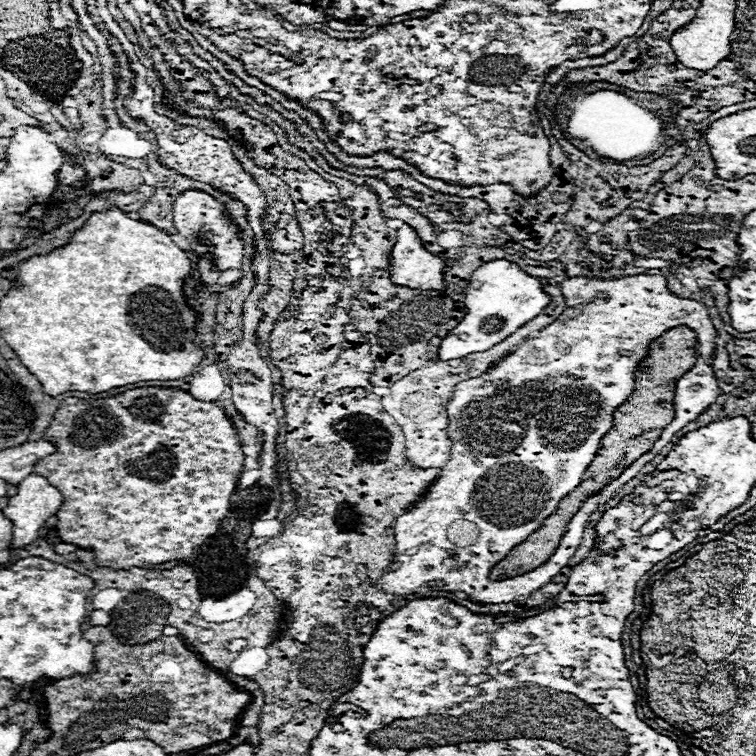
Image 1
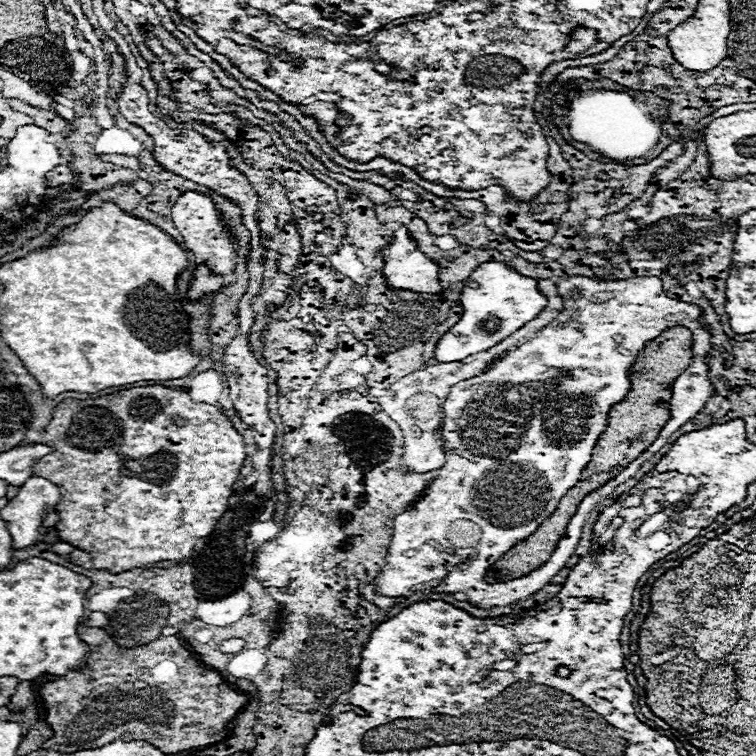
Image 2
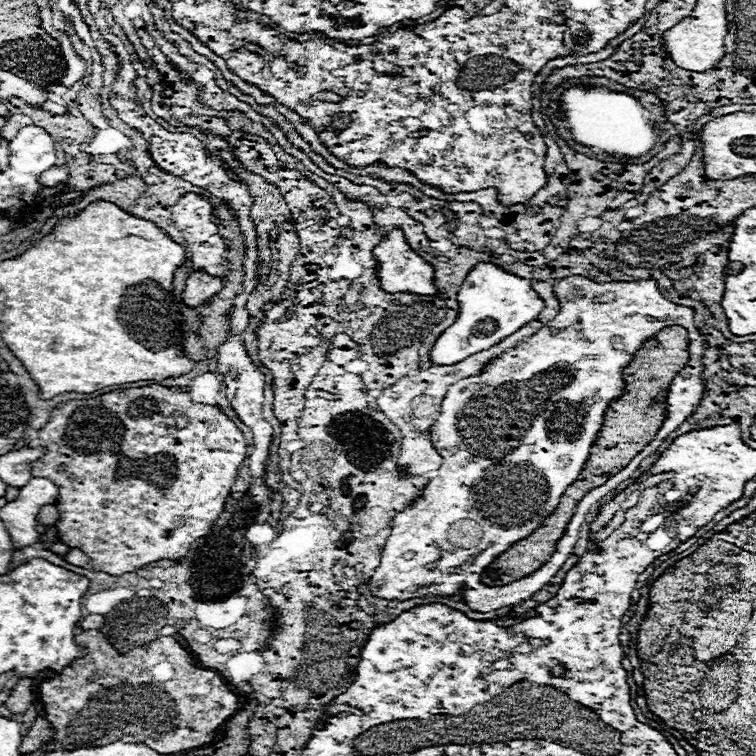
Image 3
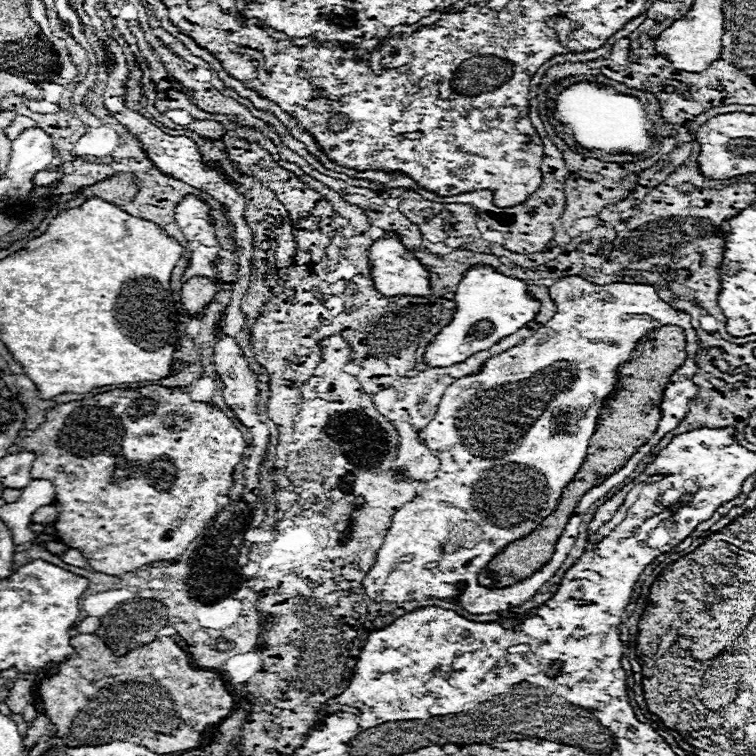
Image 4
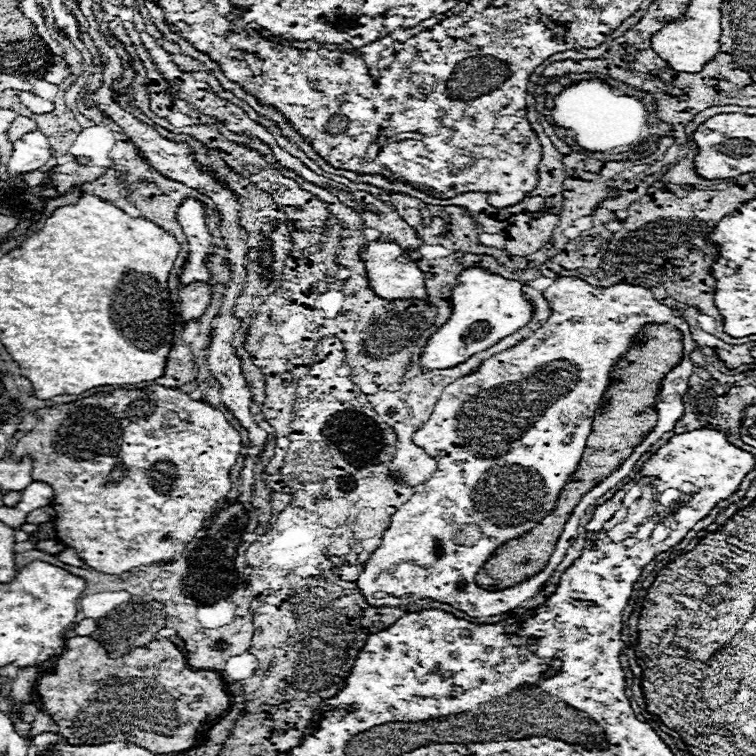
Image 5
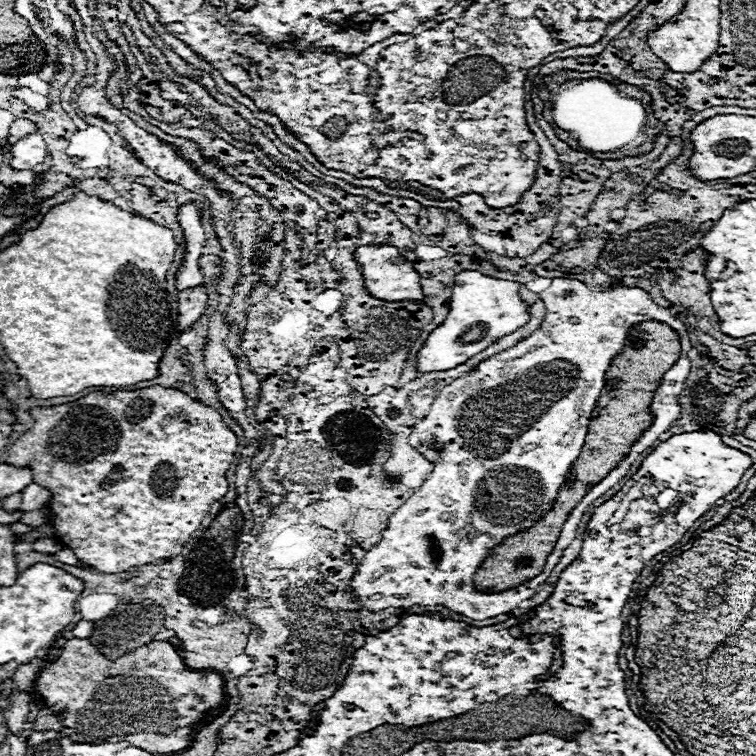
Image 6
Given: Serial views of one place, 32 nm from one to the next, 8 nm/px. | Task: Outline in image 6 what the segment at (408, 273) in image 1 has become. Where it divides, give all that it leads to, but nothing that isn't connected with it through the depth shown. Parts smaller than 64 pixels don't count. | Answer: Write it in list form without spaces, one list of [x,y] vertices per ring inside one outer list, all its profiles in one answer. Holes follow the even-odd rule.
[[[368,244],[368,246],[360,246],[354,256],[356,256],[356,262],[362,266],[366,288],[372,296],[386,300],[386,302],[422,300],[424,298],[424,292],[420,286],[420,274],[414,270],[412,262],[408,262],[404,256],[400,256],[396,246],[392,246],[392,244]]]

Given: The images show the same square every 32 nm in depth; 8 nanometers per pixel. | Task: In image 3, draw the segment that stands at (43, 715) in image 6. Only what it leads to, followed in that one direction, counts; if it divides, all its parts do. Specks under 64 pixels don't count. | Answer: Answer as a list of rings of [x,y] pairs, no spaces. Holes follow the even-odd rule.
[[[36,718],[34,726],[26,732],[26,736],[22,738],[22,754],[30,754],[34,750],[38,750],[46,740],[50,740],[54,736],[54,728],[50,722],[46,722],[46,718]]]

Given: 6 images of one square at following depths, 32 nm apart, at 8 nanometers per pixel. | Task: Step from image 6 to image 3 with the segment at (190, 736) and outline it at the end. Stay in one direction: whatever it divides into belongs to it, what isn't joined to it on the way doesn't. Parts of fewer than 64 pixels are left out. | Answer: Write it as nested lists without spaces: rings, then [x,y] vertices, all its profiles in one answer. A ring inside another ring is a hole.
[[[86,630],[78,634],[76,642],[86,648],[84,658],[76,660],[60,676],[40,684],[46,720],[50,720],[56,730],[52,740],[58,740],[64,750],[102,746],[114,740],[144,742],[162,754],[200,748],[218,740],[224,724],[242,706],[242,696],[232,692],[216,670],[198,666],[192,654],[186,652],[172,636],[160,636],[154,642],[124,654],[120,654],[100,630]]]

